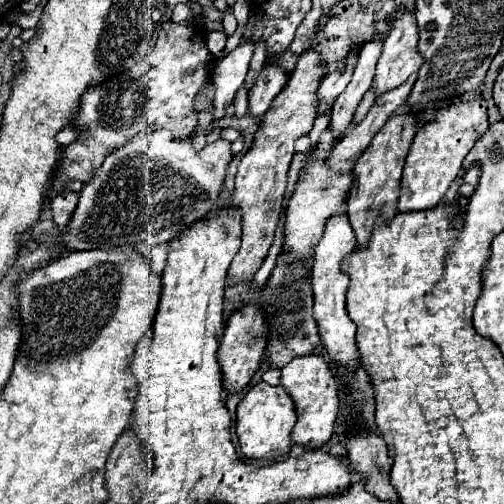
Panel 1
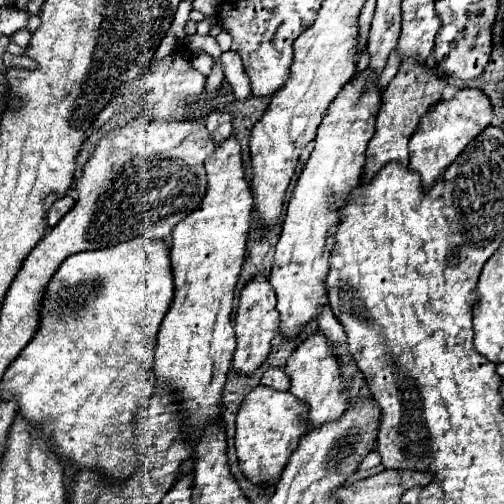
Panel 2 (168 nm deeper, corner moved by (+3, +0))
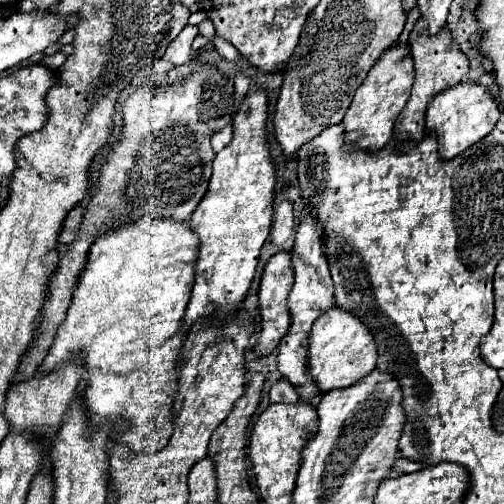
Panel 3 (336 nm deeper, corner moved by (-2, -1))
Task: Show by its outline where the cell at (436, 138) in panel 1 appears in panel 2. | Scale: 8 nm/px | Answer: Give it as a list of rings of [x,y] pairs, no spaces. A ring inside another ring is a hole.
[[[462,88],[450,100],[440,100],[430,108],[430,112],[420,120],[408,144],[410,150],[408,168],[420,174],[424,190],[432,188],[434,180],[448,170],[448,166],[458,158],[466,144],[474,140],[476,134],[480,134],[490,124],[490,120],[492,120],[490,100],[482,90],[476,88]]]

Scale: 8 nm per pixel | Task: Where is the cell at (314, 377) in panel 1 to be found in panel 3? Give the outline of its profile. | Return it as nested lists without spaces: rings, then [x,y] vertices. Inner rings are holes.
[[[331,307],[313,325],[309,337],[309,375],[315,379],[319,389],[349,387],[361,377],[369,375],[377,365],[377,345],[373,345],[373,333],[365,329],[363,321],[357,321],[353,313]]]

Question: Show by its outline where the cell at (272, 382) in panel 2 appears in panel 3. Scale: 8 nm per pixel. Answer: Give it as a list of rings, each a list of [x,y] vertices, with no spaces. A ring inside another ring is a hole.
[[[287,379],[275,381],[269,391],[269,397],[271,397],[271,403],[297,403],[299,401],[295,387]]]

